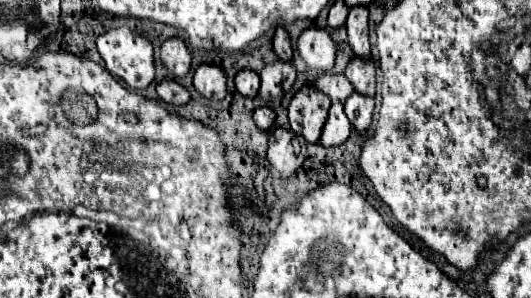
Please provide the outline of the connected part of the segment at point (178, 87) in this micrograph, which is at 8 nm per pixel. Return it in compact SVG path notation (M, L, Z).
M164 78L162 82L158 82L156 90L158 90L158 98L168 102L168 104L182 106L182 104L186 104L190 100L188 90L182 84L178 84L176 80L172 80L172 78Z

